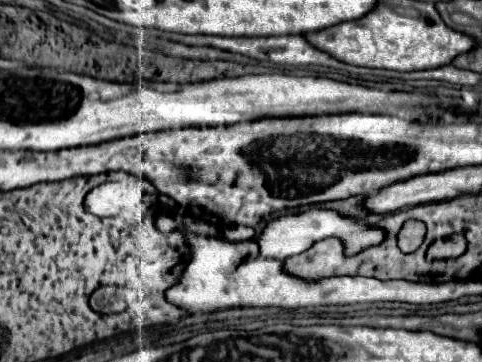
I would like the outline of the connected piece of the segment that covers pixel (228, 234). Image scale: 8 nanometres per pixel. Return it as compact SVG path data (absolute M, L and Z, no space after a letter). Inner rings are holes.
M233 226L233 228L227 228L223 234L231 242L241 242L241 240L251 240L255 230L249 226Z

